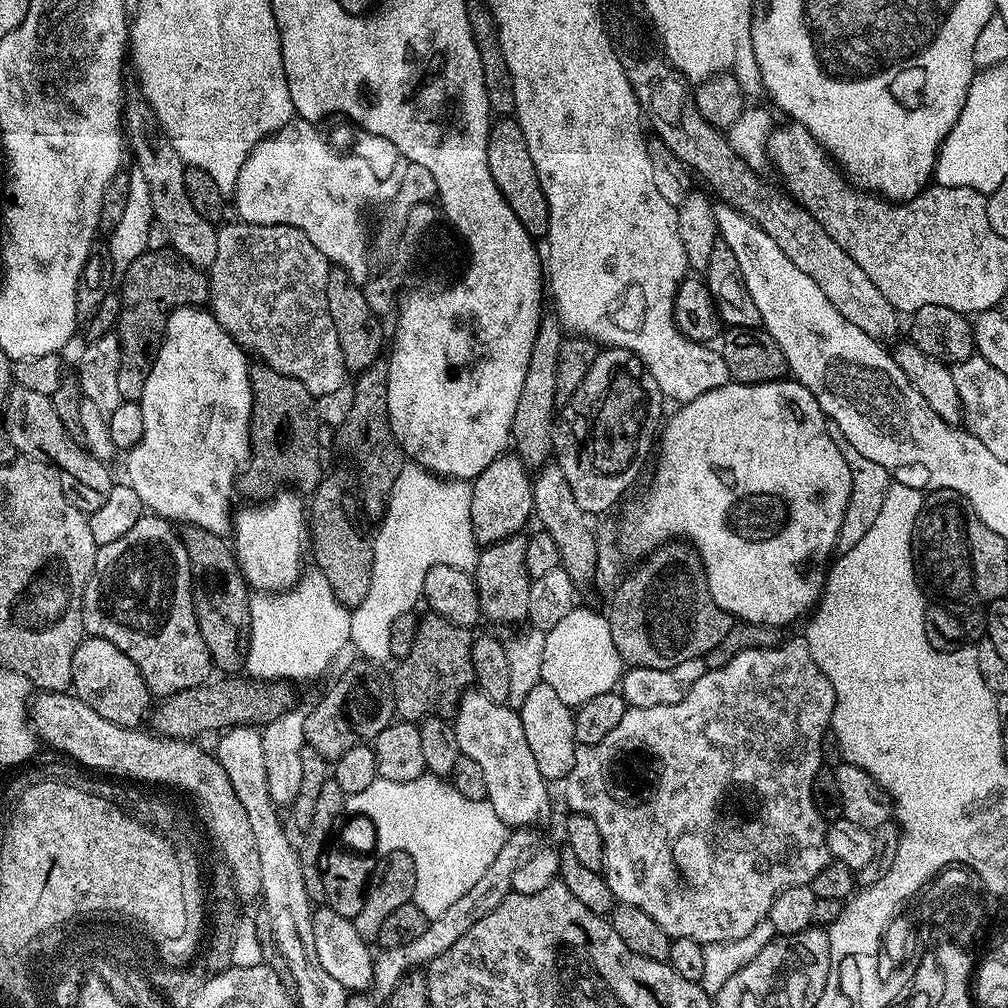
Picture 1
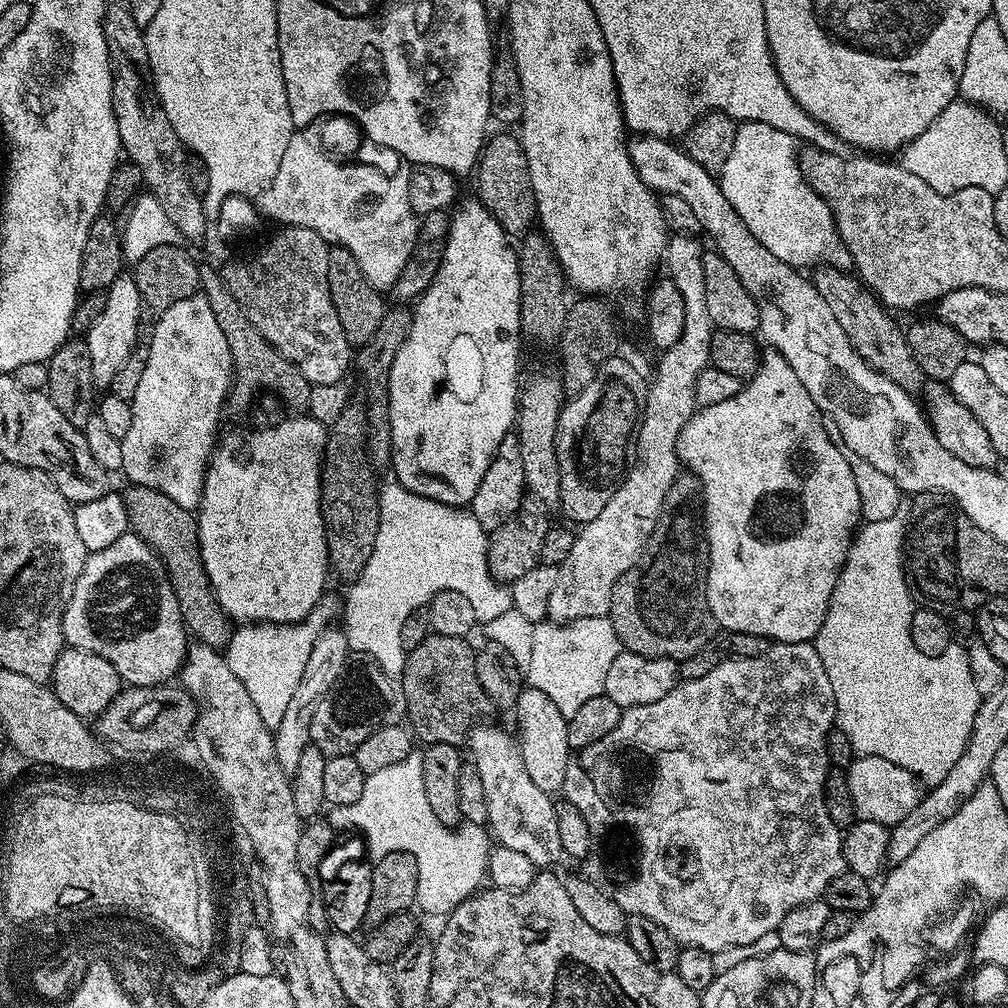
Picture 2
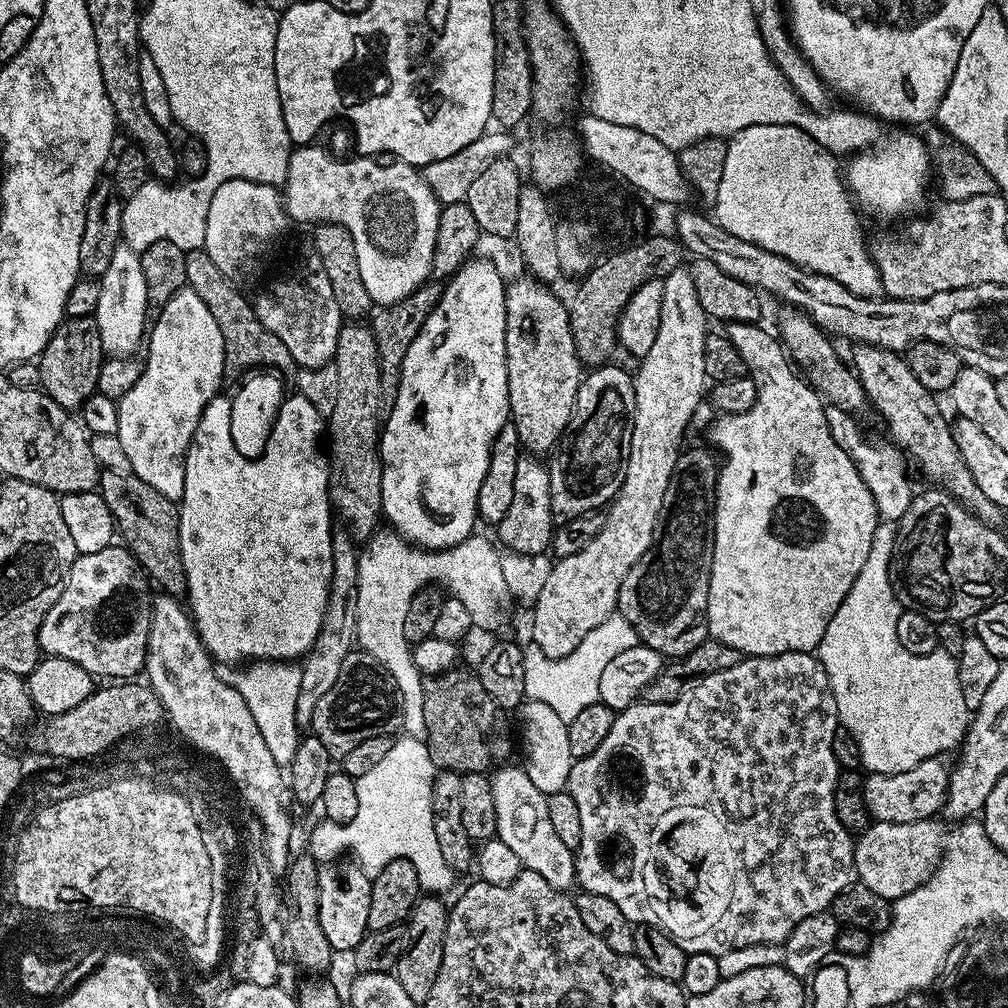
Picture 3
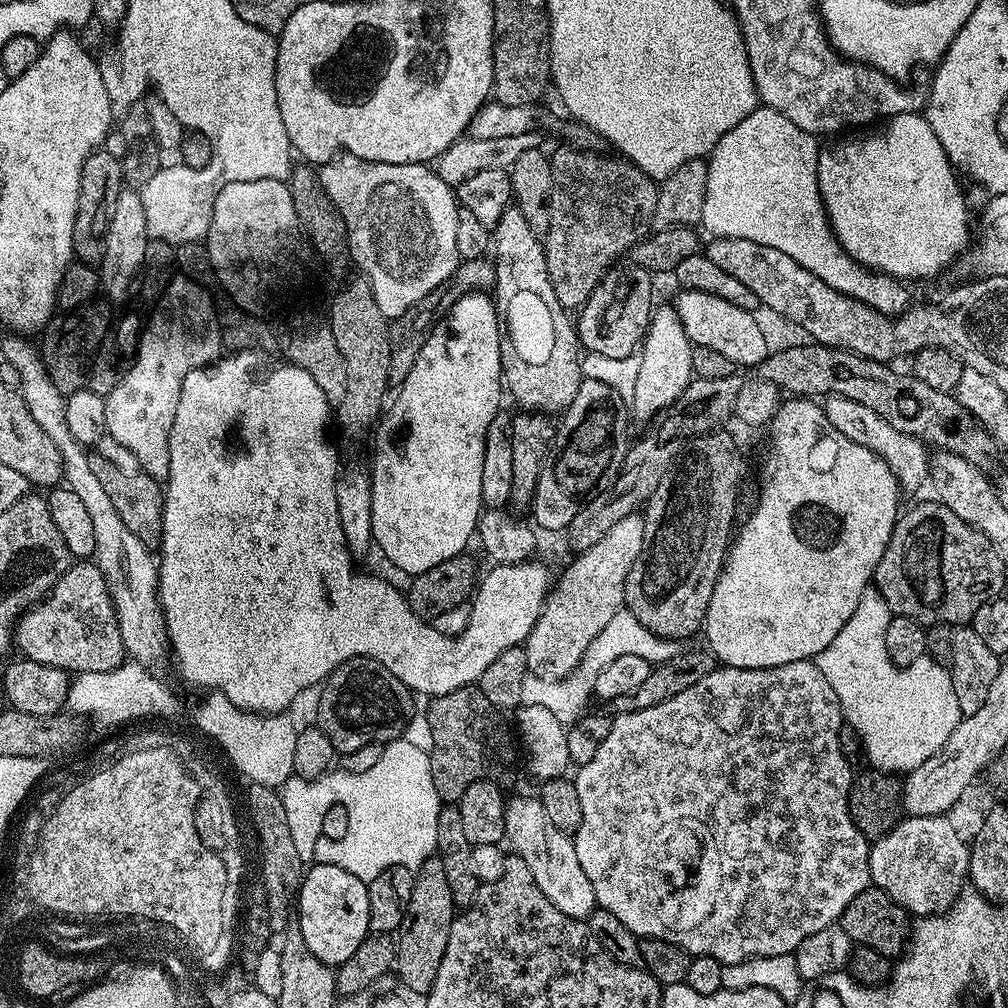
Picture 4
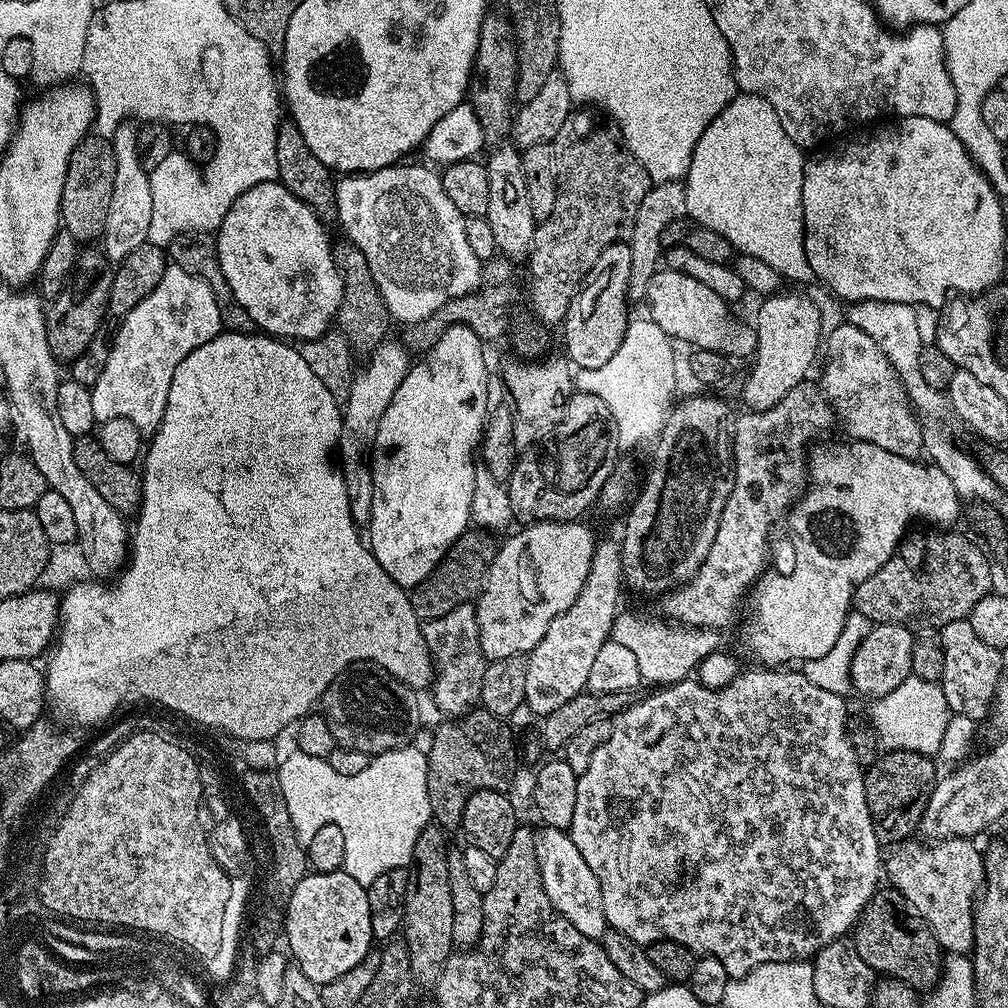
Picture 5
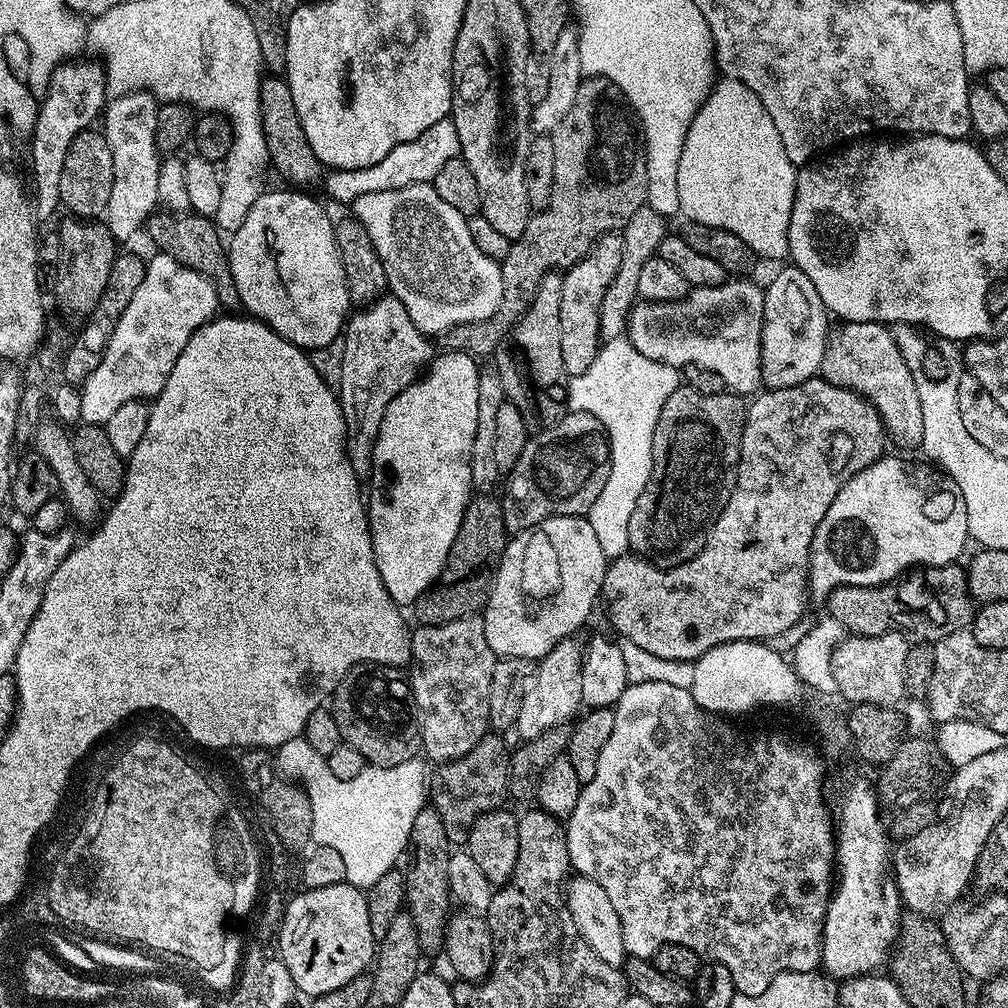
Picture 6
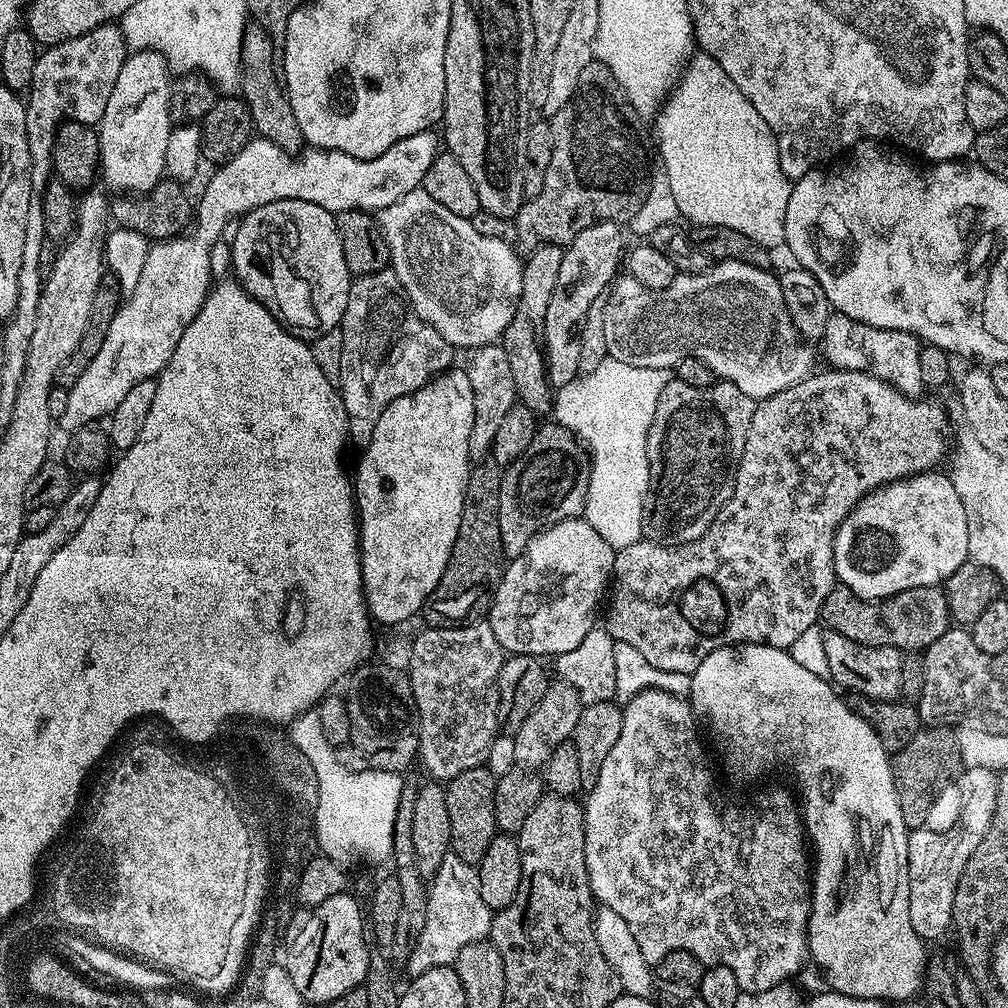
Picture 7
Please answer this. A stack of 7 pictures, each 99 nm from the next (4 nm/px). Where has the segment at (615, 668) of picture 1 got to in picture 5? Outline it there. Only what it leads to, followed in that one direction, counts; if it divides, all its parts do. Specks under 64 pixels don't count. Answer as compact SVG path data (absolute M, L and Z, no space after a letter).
M621 611L612 623L611 640L619 642L634 650L634 658L638 662L641 681L648 680L652 686L667 686L687 680L699 669L700 663L721 647L721 633L707 628L690 628L677 626L672 622L659 624L656 620L643 620L640 616L631 616Z

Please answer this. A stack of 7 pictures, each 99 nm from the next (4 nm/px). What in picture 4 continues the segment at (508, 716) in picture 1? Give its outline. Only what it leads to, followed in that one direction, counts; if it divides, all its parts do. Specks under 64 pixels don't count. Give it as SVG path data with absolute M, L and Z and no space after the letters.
M538 798L532 800L512 800L505 803L506 830L504 835L507 843L512 843L511 851L530 866L530 874L534 874L534 882L538 882L538 890L575 920L587 921L592 911L598 907L594 886L590 886L590 878L582 871L582 862L578 862L576 845L573 837L566 832L560 832L546 818L546 810L542 810L542 802Z

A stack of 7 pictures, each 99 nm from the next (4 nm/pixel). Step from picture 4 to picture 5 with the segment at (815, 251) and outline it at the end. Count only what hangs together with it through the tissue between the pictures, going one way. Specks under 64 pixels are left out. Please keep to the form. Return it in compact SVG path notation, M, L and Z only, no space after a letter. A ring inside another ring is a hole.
M737 94L706 126L698 146L694 146L688 175L682 183L686 190L686 210L691 219L718 230L725 236L737 253L762 258L785 281L813 279L804 249L804 211L802 210L802 178L804 177L805 153L782 130L774 106L766 98ZM862 300L847 305L847 323L858 326L858 330L866 330L874 342L878 342L882 354L890 358L896 373L900 375L902 386L906 390L912 406L923 416L925 421L944 420L950 416L948 397L943 391L926 383L922 378L922 362L920 355L926 347L926 340L920 333L920 316L917 305L902 302L878 302L877 300Z

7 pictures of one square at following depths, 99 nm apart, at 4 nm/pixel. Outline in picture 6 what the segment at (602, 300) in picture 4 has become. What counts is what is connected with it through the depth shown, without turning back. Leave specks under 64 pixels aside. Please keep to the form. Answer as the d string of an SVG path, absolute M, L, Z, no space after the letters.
M623 235L603 236L578 263L571 264L563 273L562 310L560 311L562 366L569 377L585 372L602 347L598 326L602 294L606 294L606 286L610 286L614 274L618 274L618 262L622 262L623 249Z

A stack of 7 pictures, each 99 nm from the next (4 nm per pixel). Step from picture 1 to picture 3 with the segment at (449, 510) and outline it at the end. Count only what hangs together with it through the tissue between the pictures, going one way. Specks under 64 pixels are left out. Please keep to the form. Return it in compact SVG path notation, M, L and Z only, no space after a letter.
M377 530L359 549L355 643L369 652L396 683L405 736L422 741L428 739L426 718L422 714L426 703L422 673L410 651L410 642L404 637L410 602L429 586L439 586L466 606L473 629L498 627L504 620L504 600L509 599L509 594L506 577L502 574L502 552L493 544L486 537L473 534L453 548L425 550L409 544L397 532Z

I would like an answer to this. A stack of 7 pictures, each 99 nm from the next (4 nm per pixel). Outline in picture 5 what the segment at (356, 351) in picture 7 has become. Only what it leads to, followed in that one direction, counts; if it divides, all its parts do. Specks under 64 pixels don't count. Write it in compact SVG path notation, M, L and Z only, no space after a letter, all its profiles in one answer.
M385 339L367 357L364 369L352 377L350 394L342 404L342 430L338 445L338 467L346 482L346 498L350 498L350 514L357 526L367 526L370 522L370 510L374 502L374 478L372 477L372 447L378 434L378 422L386 414L386 406L394 398L394 390L402 386L410 367L410 353L399 339Z

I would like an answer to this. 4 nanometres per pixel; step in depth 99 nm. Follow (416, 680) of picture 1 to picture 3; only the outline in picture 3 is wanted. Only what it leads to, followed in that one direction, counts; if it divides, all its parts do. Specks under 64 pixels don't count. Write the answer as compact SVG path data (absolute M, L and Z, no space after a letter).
M453 666L438 676L427 677L423 681L426 703L422 714L426 718L428 731L428 760L436 763L437 769L445 772L482 772L487 773L493 766L500 766L509 759L512 752L512 732L508 729L505 709L500 708L486 694L486 686L482 686L479 675L475 671L467 672L461 666Z

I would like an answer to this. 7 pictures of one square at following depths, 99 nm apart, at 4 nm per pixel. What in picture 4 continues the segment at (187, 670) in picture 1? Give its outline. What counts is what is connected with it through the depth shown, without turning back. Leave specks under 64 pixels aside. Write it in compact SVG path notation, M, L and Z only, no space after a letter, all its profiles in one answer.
M73 563L39 604L20 615L14 629L14 648L23 659L62 668L69 674L105 672L125 663L116 607L95 563Z

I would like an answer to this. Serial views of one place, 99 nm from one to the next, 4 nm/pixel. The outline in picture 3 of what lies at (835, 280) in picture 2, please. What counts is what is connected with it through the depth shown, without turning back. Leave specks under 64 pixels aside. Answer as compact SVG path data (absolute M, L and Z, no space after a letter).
M857 343L853 348L856 349L850 359L851 367L860 377L865 397L888 419L888 428L893 436L891 439L901 449L908 448L907 453L920 463L921 470L932 482L942 485L943 491L955 496L981 517L992 518L988 516L997 515L996 505L988 501L982 490L978 490L974 474L970 474L966 462L962 462L962 454L958 454L958 446L952 437L952 424L946 417L940 416L937 397L926 390L918 378L914 378L914 370L910 370L907 359L901 353L888 352L885 348L871 348L868 344Z

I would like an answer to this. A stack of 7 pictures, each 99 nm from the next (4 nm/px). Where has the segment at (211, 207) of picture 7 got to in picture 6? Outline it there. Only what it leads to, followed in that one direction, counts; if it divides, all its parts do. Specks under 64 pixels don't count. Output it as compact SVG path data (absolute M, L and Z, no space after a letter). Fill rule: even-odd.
M452 119L434 122L430 130L422 130L418 138L410 138L410 142L402 142L382 158L374 166L366 166L358 170L332 170L327 173L322 188L328 191L332 200L344 206L351 205L352 201L362 198L362 194L374 194L378 190L398 190L402 186L411 184L427 184L446 166L446 162L460 156L458 130L454 130ZM157 251L155 255L152 261L149 259L145 263L145 277L142 278L142 284L135 290L133 297L130 298L130 304L118 318L101 362L80 388L82 398L80 418L85 424L103 426L110 418L110 414L114 414L114 410L118 410L118 406L124 405L125 402L151 401L166 386L166 378L170 378L170 370L174 370L178 354L186 350L186 342L190 342L190 338L197 330L204 324L209 324L217 315L216 291L212 281L206 279L201 272L182 266L182 262L178 262L173 256L167 256L161 251Z

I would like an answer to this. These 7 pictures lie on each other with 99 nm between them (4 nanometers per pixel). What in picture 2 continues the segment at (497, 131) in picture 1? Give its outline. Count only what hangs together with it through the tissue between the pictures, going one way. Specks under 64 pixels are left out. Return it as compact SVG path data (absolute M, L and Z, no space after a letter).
M508 130L487 137L484 150L474 169L476 176L476 192L479 203L494 214L494 218L507 232L509 237L523 238L533 231L536 219L536 199L530 182L530 166L526 162L524 148L520 144L519 135L512 136Z

